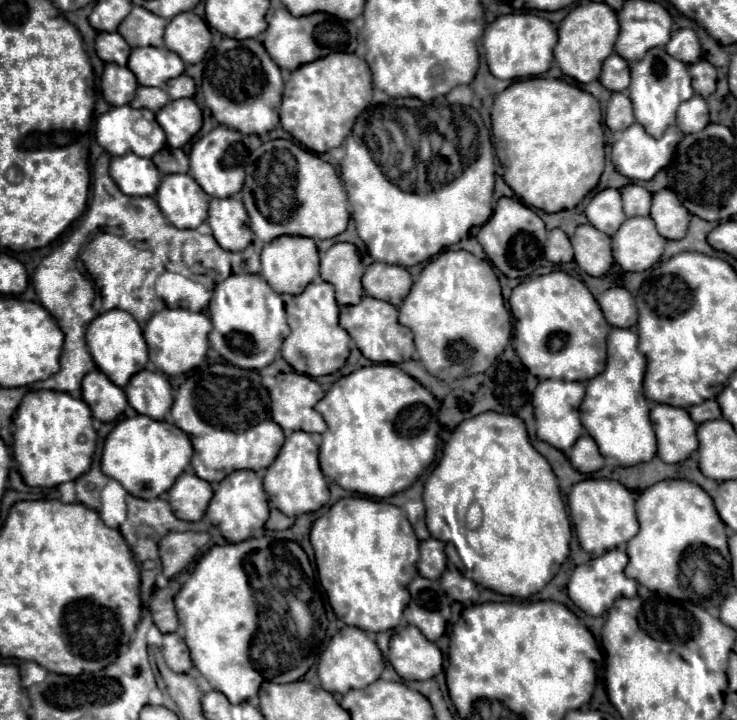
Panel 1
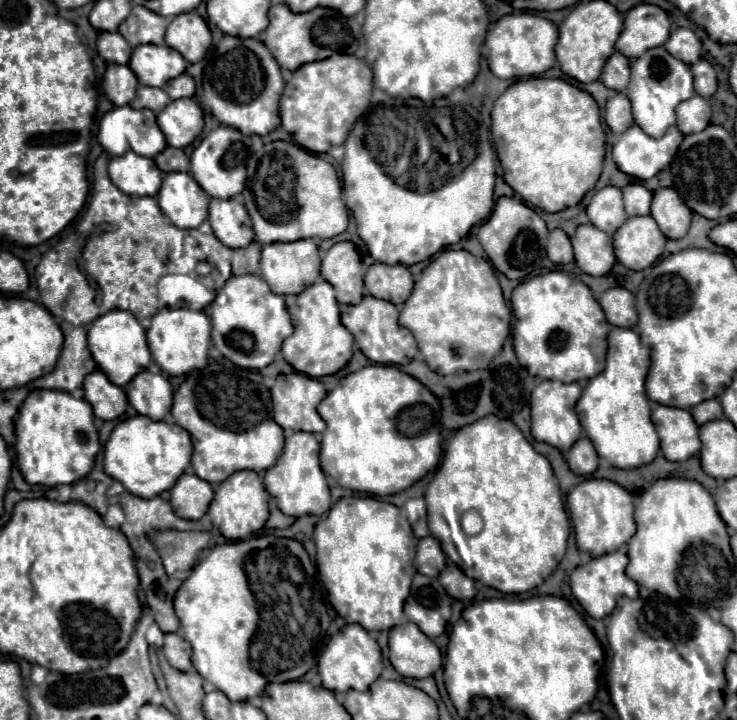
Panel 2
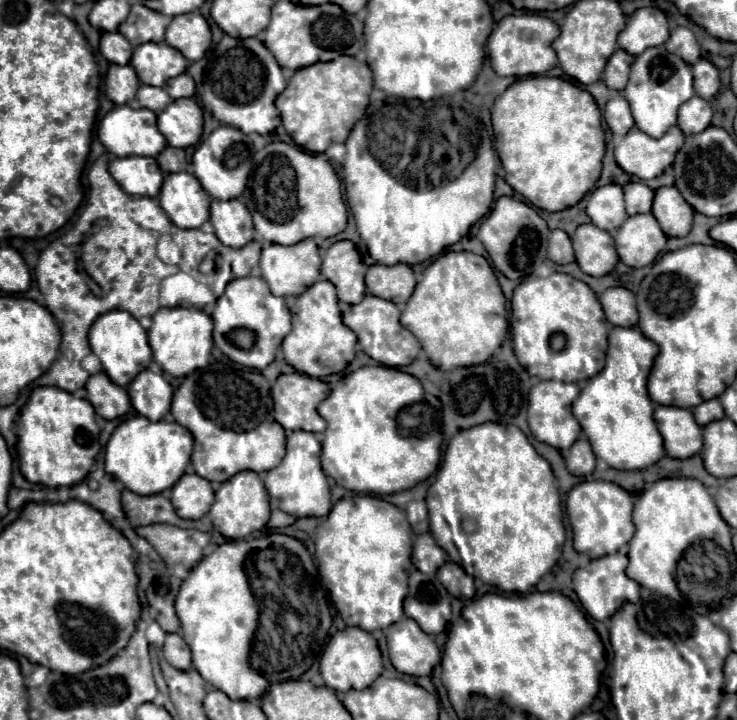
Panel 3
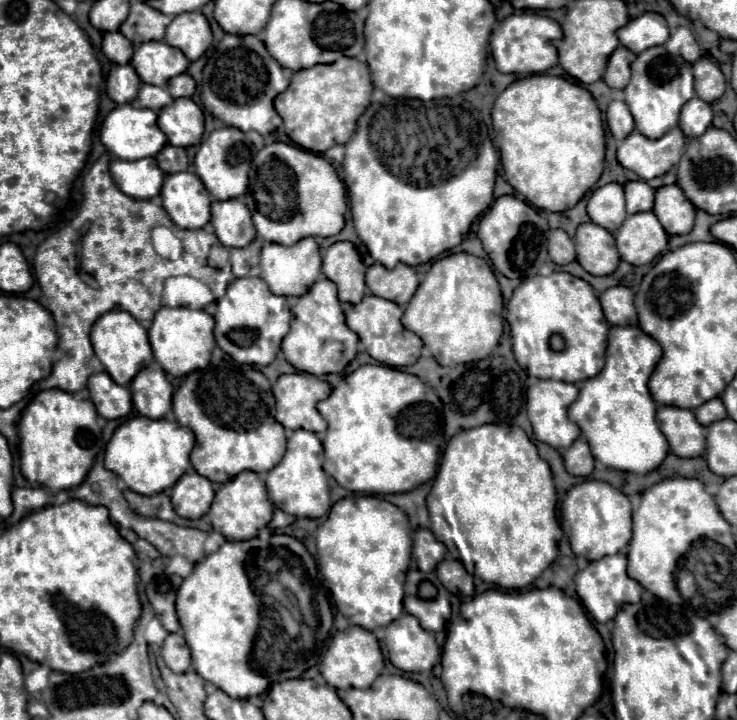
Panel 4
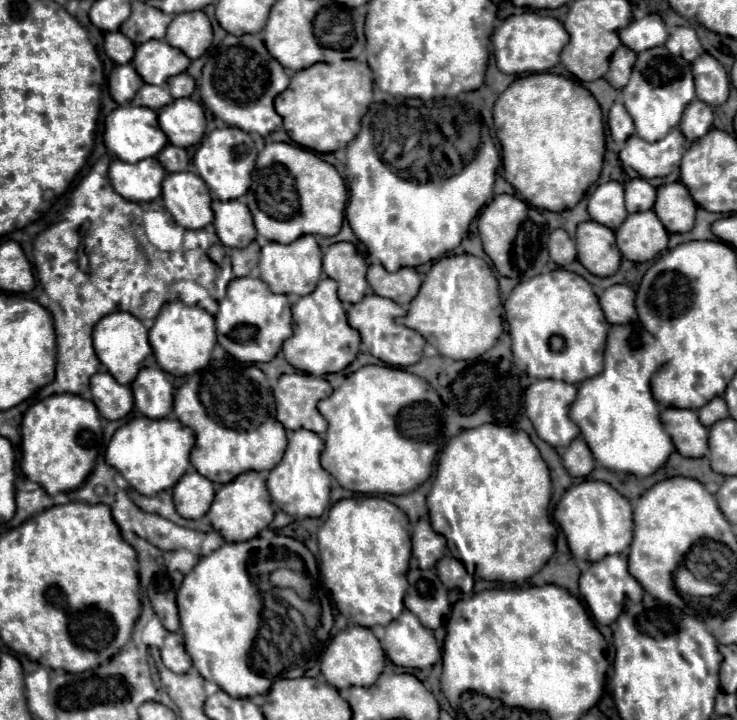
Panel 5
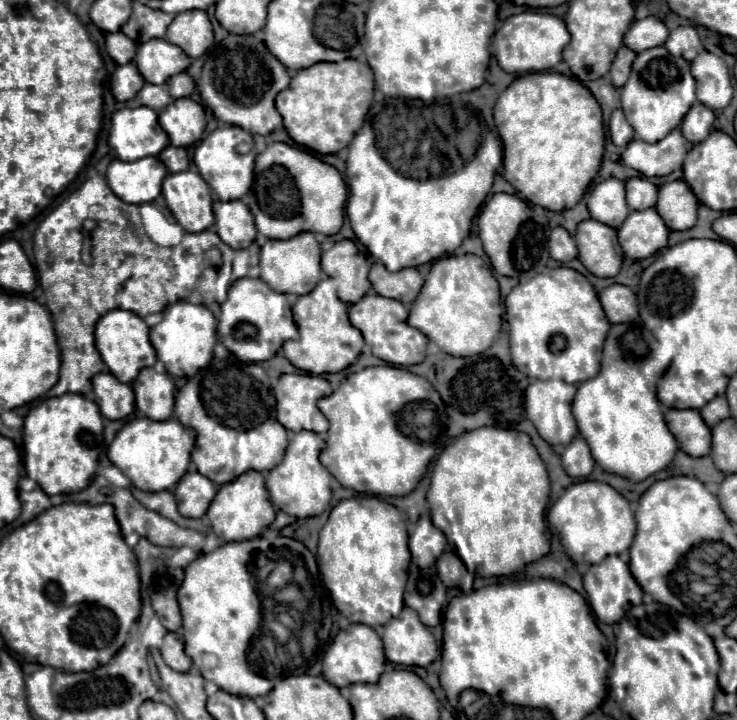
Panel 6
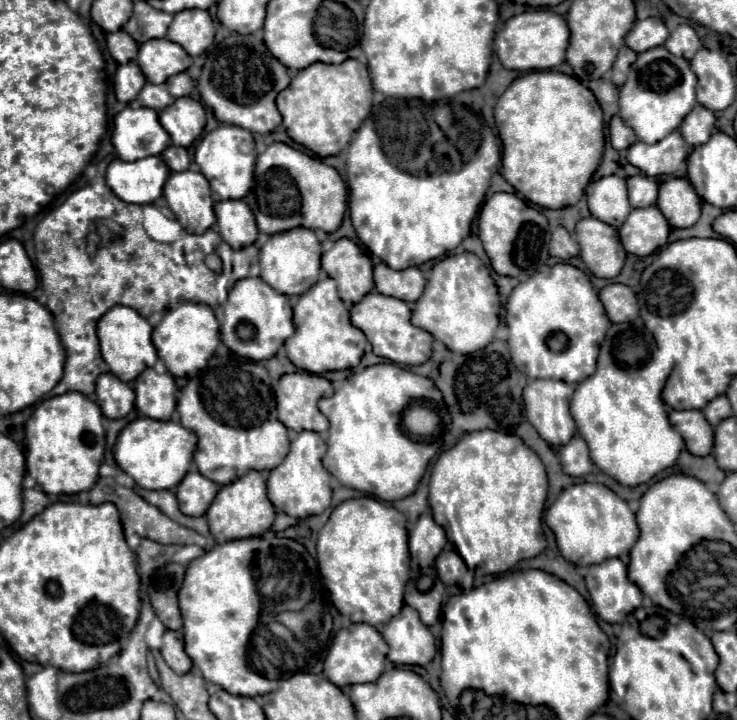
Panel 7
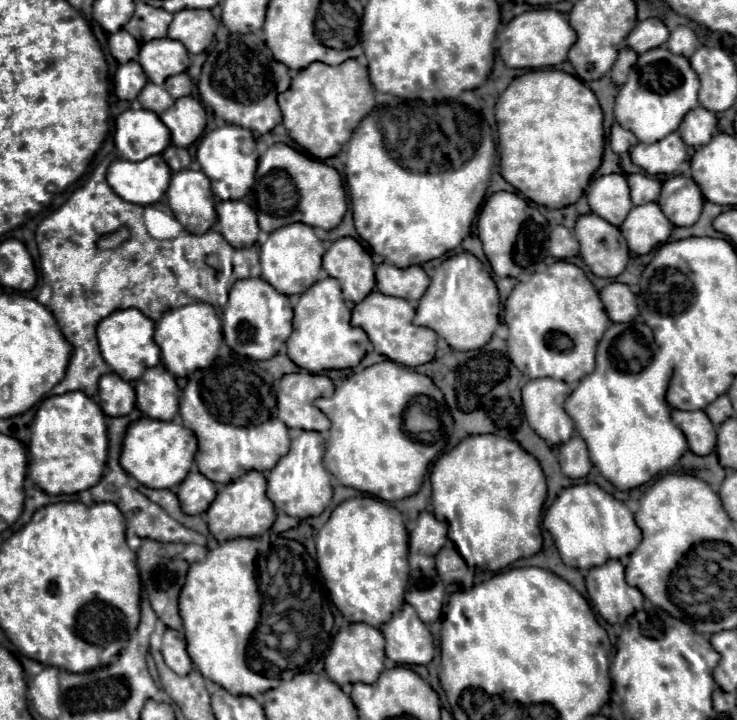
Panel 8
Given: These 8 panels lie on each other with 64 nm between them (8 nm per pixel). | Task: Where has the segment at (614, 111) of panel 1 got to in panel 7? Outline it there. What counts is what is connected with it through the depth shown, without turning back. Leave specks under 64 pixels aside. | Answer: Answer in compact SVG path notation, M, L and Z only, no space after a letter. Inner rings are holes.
M616 114L612 120L610 120L610 144L616 148L616 150L626 150L628 146L632 146L636 142L636 136L632 132L632 128L628 128L624 124L624 120Z

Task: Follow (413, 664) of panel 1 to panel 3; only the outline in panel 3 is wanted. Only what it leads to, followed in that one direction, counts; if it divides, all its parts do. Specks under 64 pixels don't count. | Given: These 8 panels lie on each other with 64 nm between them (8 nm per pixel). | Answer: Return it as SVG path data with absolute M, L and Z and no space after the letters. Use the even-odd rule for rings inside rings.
M404 618L386 630L392 666L410 676L430 676L440 664L440 650L434 638L420 630L412 618Z

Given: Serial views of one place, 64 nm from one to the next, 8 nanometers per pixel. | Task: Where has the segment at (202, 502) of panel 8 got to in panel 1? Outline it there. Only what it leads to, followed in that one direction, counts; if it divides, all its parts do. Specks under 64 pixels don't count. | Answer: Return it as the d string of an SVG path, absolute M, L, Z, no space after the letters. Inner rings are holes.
M184 472L168 490L168 502L180 520L200 520L212 498L212 488L196 474Z

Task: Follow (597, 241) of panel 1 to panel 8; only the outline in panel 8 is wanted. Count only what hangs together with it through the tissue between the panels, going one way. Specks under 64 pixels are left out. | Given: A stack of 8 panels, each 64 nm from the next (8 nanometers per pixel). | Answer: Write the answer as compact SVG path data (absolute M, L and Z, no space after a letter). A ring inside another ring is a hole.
M596 214L576 220L574 234L580 242L580 254L594 276L616 278L628 262L628 246L620 230Z

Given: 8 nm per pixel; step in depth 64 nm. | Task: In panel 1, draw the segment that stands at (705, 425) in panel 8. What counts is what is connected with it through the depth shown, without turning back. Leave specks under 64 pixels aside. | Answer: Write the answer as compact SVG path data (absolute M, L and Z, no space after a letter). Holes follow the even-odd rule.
M654 404L650 410L650 420L658 440L658 456L664 462L682 462L698 448L696 424L684 408Z

